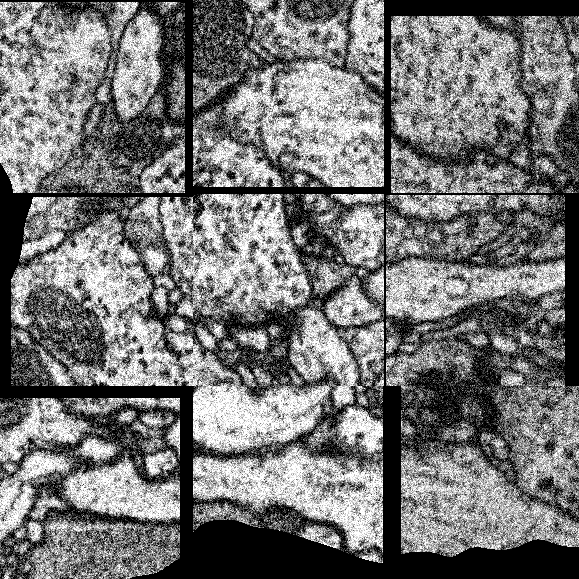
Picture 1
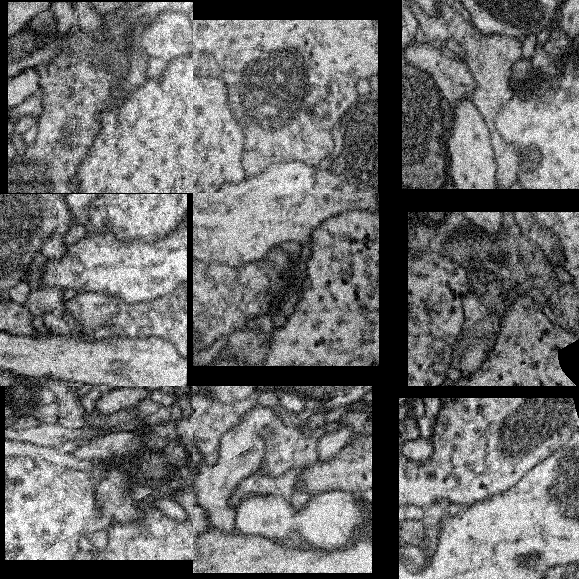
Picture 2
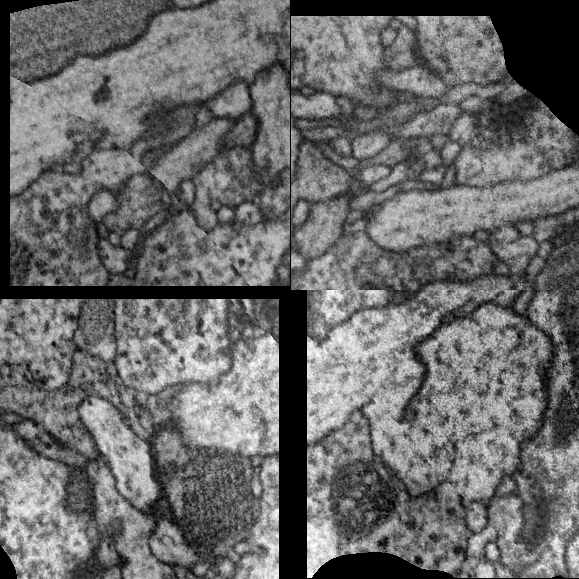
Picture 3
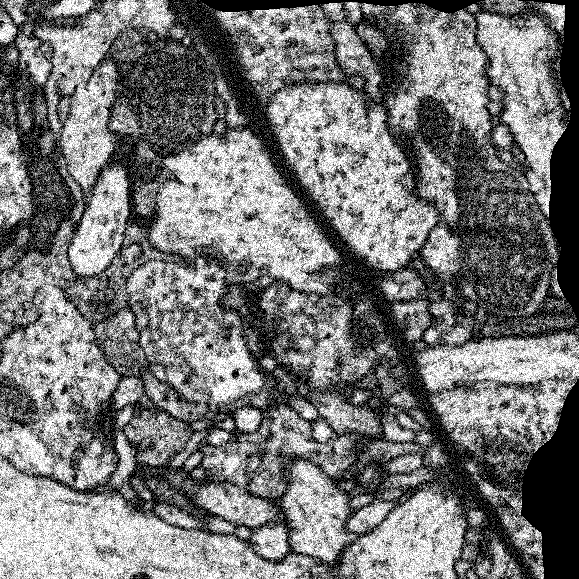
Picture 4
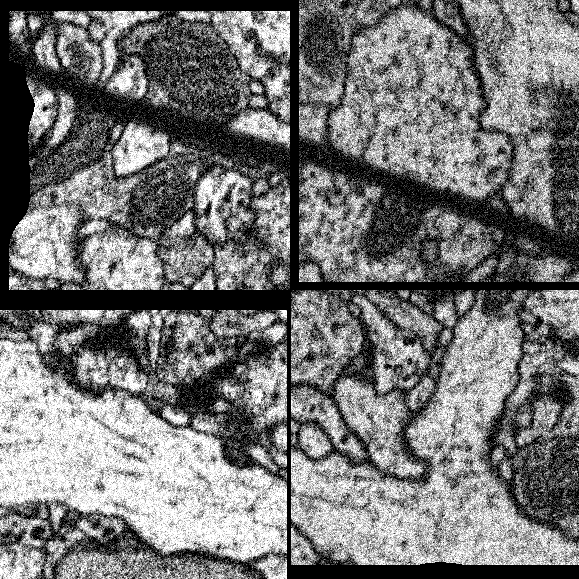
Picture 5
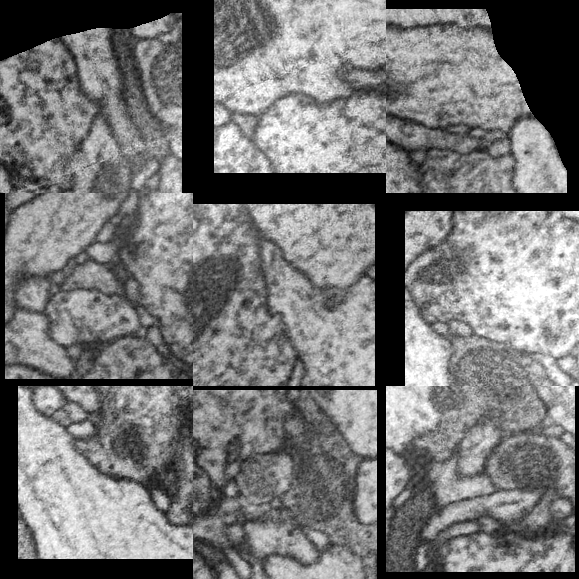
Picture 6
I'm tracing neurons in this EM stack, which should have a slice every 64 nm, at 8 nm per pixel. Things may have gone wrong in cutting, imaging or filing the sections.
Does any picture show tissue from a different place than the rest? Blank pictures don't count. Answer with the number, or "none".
none

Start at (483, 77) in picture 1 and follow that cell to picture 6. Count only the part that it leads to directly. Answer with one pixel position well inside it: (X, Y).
(365, 167)

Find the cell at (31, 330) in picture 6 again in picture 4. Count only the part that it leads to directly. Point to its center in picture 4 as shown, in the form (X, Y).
(313, 505)

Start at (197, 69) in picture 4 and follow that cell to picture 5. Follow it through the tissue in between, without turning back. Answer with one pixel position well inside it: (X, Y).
(194, 79)

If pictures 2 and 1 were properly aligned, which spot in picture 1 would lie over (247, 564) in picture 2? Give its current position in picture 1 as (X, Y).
(308, 465)

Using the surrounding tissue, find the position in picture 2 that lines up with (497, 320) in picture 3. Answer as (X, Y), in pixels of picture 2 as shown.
(107, 232)

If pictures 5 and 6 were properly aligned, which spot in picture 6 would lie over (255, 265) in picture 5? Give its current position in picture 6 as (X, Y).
(229, 422)

